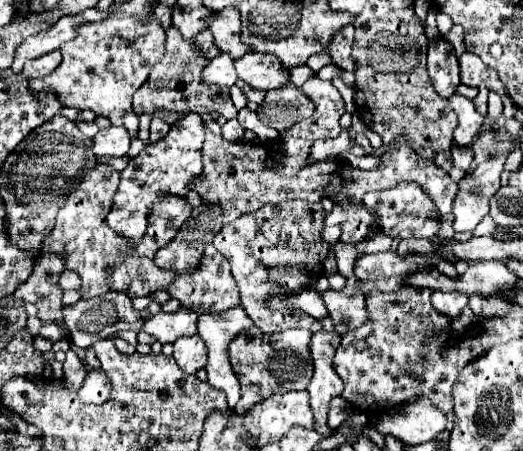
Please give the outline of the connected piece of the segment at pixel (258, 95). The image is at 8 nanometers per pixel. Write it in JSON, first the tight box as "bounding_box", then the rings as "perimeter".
{"bounding_box":[238,80,266,104],"perimeter":[[[238,80],[238,86],[246,92],[248,100],[252,100],[252,102],[256,102],[256,104],[262,104],[262,102],[264,102],[264,98],[266,98],[266,92],[264,92],[264,90],[256,90],[256,88],[248,86],[248,84],[242,82],[242,80]]]}

